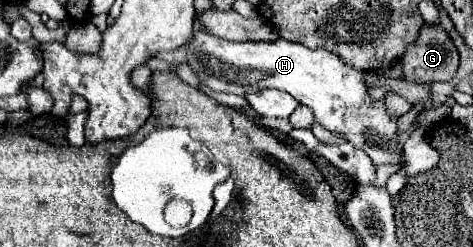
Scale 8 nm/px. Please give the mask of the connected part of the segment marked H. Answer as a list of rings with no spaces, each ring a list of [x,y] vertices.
[[[195,29],[193,41],[189,43],[189,65],[191,69],[199,75],[199,79],[209,85],[213,91],[223,91],[223,93],[253,93],[255,89],[281,89],[293,95],[301,105],[307,105],[315,113],[315,121],[323,125],[327,131],[341,135],[345,141],[349,141],[353,147],[363,149],[375,165],[403,165],[403,155],[399,159],[397,143],[397,117],[389,115],[385,109],[383,101],[375,101],[369,97],[369,85],[365,83],[365,73],[353,69],[351,65],[343,63],[335,53],[327,49],[309,49],[299,43],[291,43],[285,39],[277,41],[227,41],[215,35],[209,35],[201,29]]]

